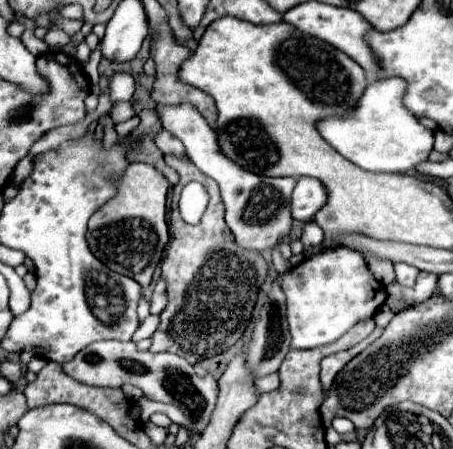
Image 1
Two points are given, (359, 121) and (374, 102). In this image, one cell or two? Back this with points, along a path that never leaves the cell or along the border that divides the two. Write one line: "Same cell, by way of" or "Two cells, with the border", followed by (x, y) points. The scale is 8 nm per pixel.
Same cell, by way of (367, 112)

